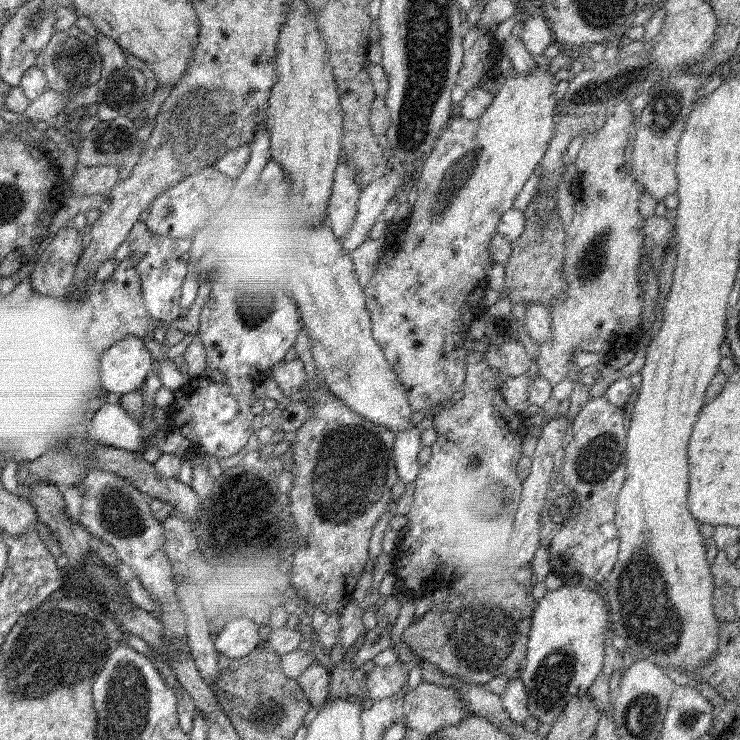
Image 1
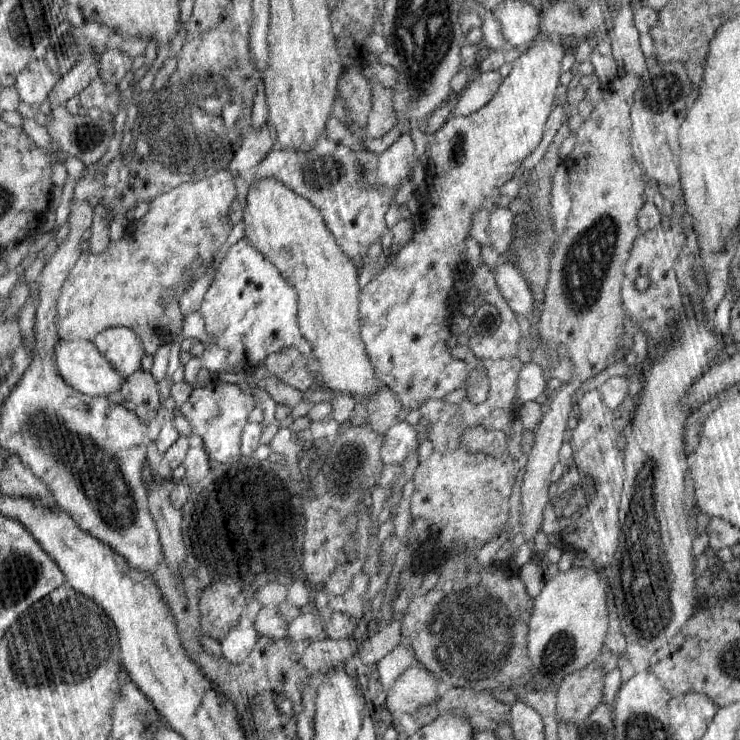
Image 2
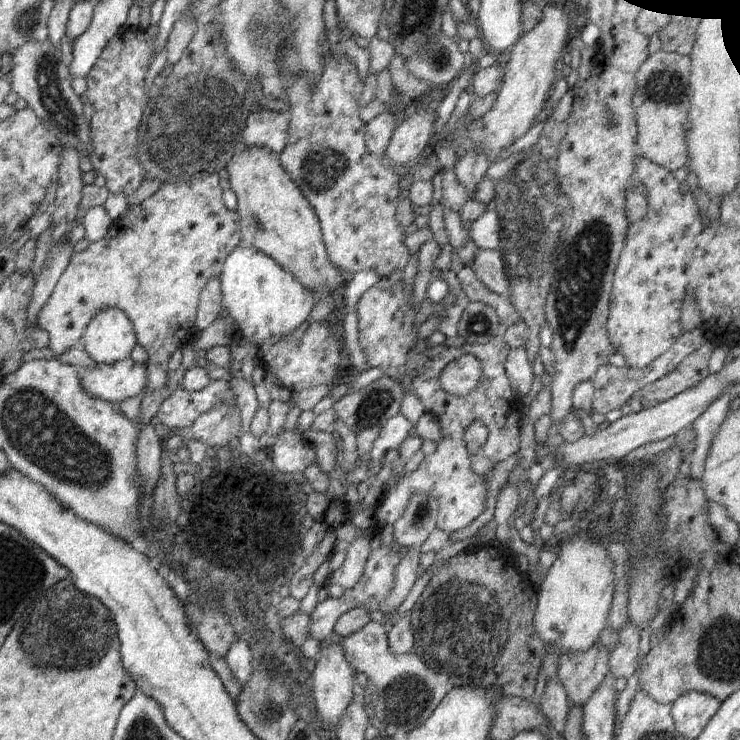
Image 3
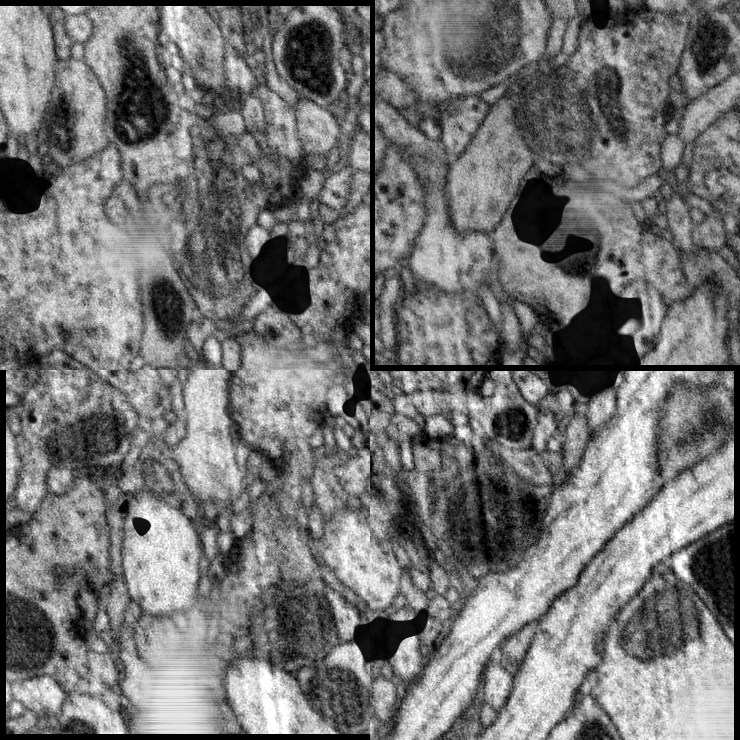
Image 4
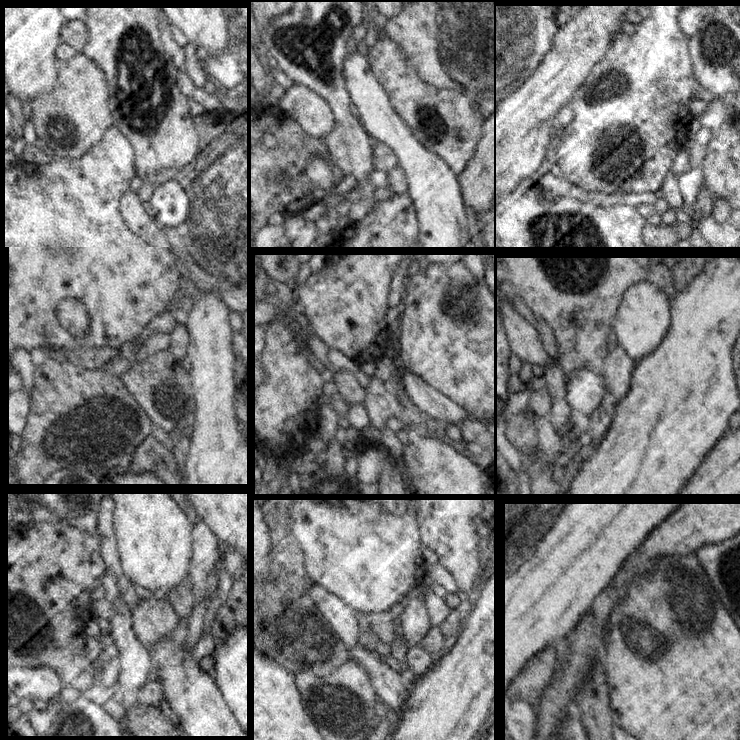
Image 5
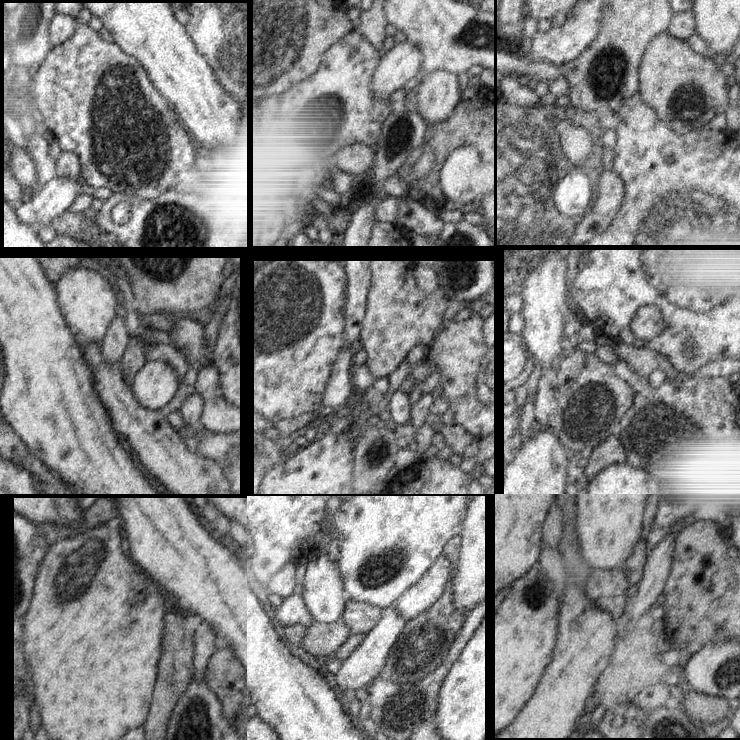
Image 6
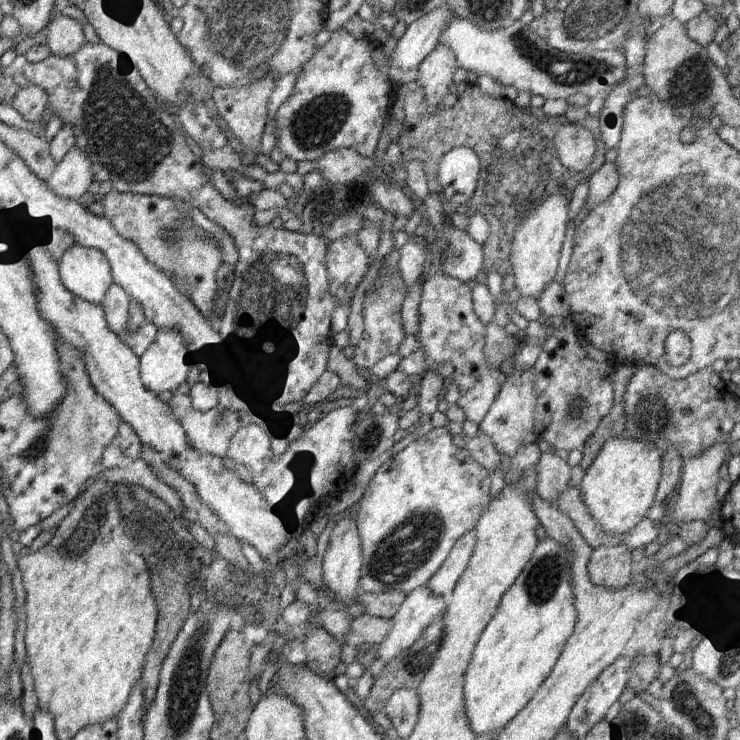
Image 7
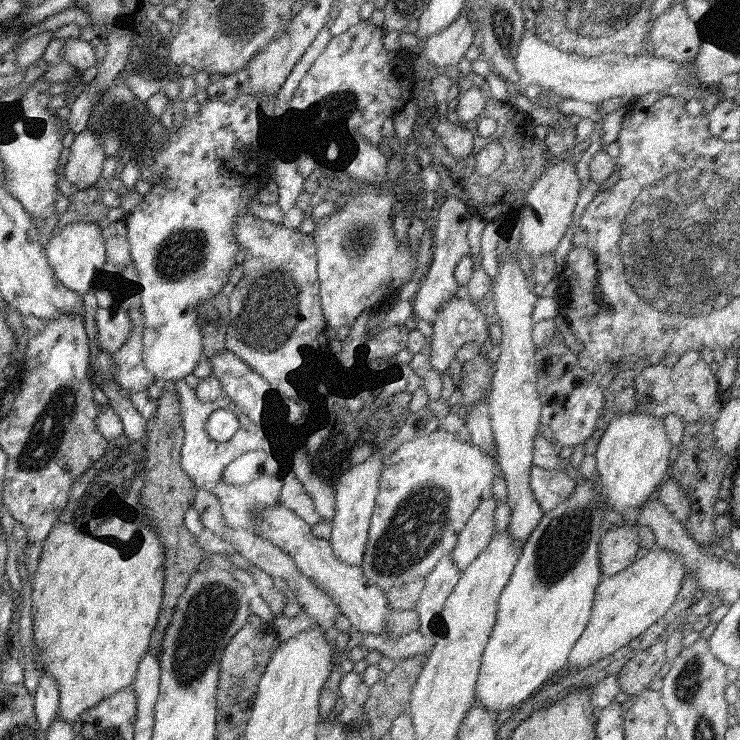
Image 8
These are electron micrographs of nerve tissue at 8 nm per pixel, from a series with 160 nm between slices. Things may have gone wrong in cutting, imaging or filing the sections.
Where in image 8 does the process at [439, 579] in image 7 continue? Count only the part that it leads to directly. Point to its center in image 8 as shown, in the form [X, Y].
[476, 536]

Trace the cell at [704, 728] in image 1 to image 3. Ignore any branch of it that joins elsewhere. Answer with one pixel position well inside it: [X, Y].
[692, 712]

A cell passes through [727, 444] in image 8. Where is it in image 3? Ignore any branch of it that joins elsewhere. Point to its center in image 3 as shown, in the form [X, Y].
[600, 712]

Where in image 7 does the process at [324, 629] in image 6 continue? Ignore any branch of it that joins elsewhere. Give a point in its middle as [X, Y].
[371, 629]

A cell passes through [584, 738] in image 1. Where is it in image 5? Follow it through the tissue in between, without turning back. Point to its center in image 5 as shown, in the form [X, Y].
[154, 618]

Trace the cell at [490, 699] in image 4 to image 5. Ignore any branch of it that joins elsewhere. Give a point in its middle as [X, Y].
[520, 722]

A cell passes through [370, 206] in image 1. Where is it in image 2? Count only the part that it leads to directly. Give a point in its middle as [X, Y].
[396, 165]

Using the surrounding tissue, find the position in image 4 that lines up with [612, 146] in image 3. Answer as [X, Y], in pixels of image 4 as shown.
[126, 152]

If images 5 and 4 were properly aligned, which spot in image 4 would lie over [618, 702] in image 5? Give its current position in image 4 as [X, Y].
[600, 693]

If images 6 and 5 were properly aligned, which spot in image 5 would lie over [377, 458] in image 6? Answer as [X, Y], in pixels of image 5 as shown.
[377, 452]

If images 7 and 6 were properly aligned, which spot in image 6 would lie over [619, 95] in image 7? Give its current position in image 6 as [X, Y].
[622, 93]

